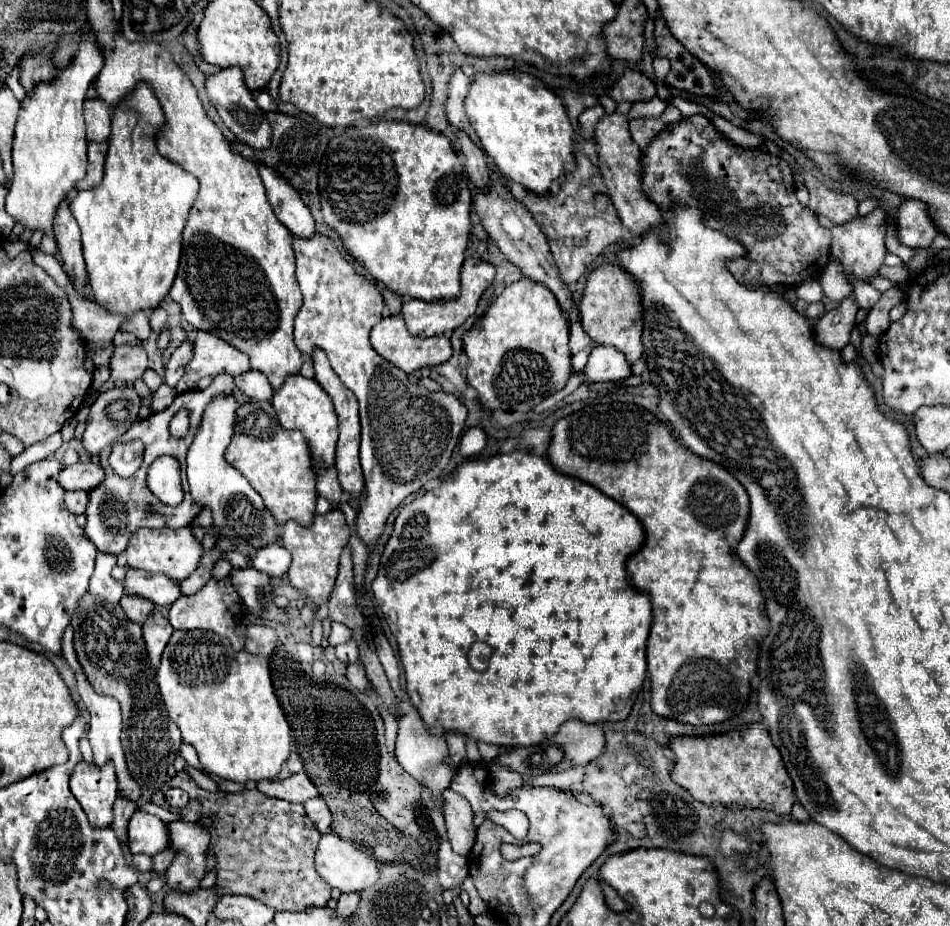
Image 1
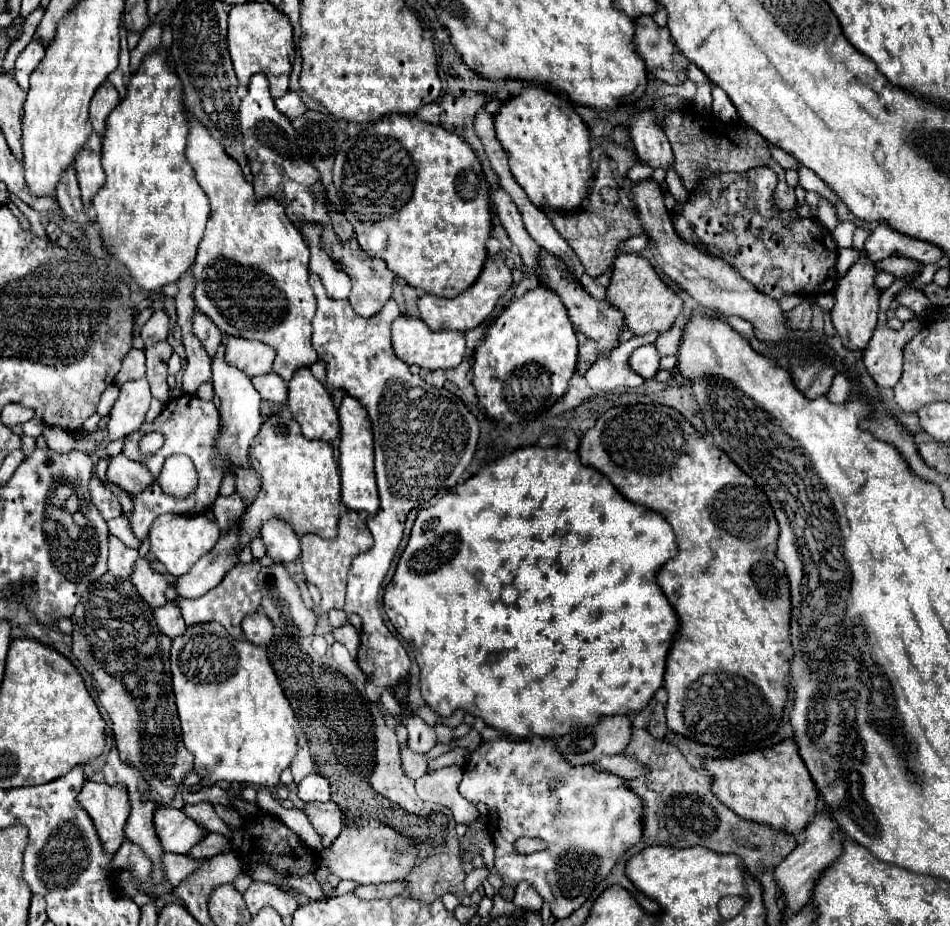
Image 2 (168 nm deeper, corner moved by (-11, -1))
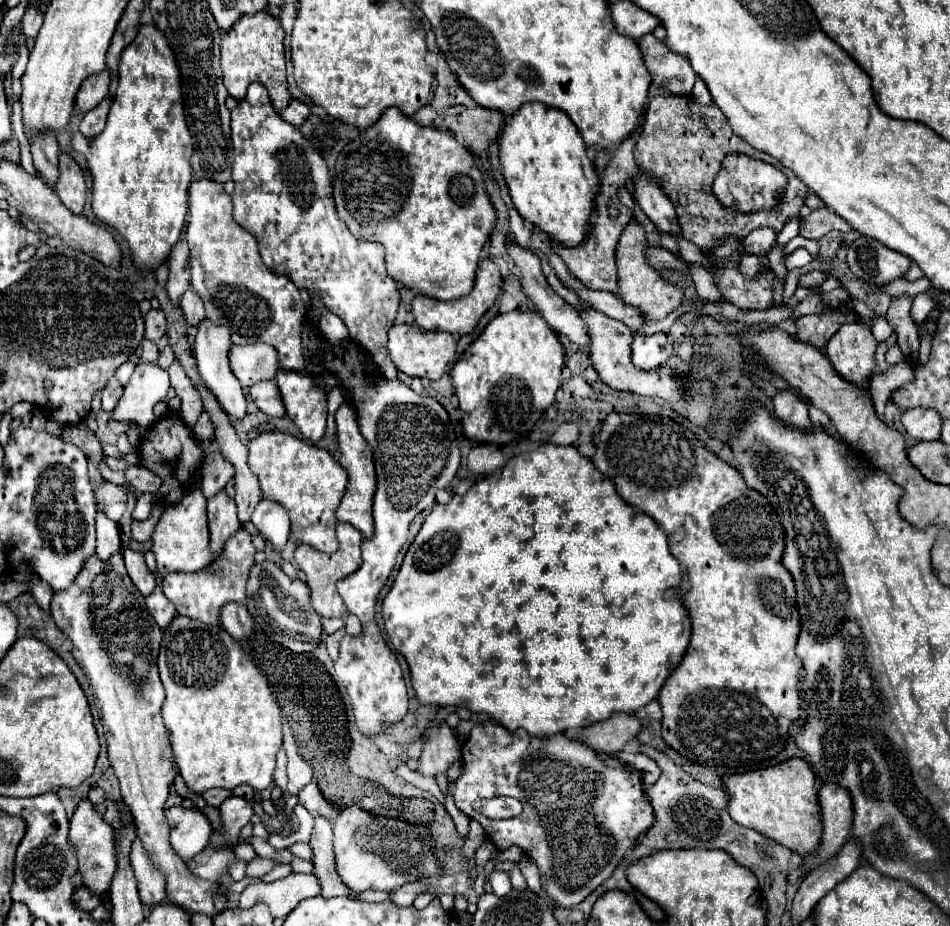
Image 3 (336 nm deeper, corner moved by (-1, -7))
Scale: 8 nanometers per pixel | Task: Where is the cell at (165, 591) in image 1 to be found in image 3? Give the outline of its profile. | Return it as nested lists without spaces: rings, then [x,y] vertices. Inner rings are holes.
[[[225,490],[207,498],[207,514],[209,514],[209,532],[211,532],[211,550],[217,558],[225,540],[239,530],[237,508],[235,502],[225,494]]]

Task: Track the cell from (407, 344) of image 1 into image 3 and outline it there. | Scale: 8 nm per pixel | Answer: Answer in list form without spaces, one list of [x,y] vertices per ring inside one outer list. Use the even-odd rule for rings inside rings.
[[[399,324],[389,330],[387,348],[389,348],[391,360],[399,372],[413,376],[413,378],[417,376],[417,378],[439,380],[455,356],[455,344],[457,342],[449,332],[429,332],[429,330],[423,332],[415,324]]]

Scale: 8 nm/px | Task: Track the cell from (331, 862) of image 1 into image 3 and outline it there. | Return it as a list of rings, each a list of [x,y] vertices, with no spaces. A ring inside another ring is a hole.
[[[359,804],[347,806],[335,822],[335,860],[337,872],[353,892],[383,890],[395,892],[407,882],[419,878],[431,878],[443,874],[435,848],[431,846],[431,828],[423,824],[411,824],[397,818],[375,816],[363,810]],[[411,858],[411,864],[409,864]]]

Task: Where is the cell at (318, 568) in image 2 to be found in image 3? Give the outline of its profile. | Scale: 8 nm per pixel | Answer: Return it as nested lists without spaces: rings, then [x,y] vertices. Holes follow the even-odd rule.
[[[339,522],[337,524],[337,538],[339,538],[339,550],[335,554],[319,552],[319,550],[315,550],[313,546],[307,546],[307,544],[299,544],[297,550],[295,550],[297,568],[305,572],[307,586],[311,588],[311,604],[325,618],[341,618],[341,616],[347,614],[345,604],[341,602],[341,596],[339,596],[335,584],[337,584],[337,580],[353,574],[361,566],[363,534],[355,526],[351,526],[347,522]]]

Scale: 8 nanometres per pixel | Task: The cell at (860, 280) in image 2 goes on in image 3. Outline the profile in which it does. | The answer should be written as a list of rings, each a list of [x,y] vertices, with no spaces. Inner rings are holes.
[[[859,322],[841,326],[841,330],[827,342],[825,356],[843,380],[867,390],[869,380],[877,370],[875,350],[877,342],[871,330]]]

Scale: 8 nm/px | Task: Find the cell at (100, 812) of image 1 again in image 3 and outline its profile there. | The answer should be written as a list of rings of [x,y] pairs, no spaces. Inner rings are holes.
[[[81,800],[79,808],[75,810],[71,818],[71,830],[69,830],[69,842],[73,848],[77,848],[77,864],[79,874],[83,878],[85,888],[89,888],[91,894],[103,896],[111,884],[111,878],[115,874],[115,852],[113,852],[113,828],[95,812],[93,802]]]

